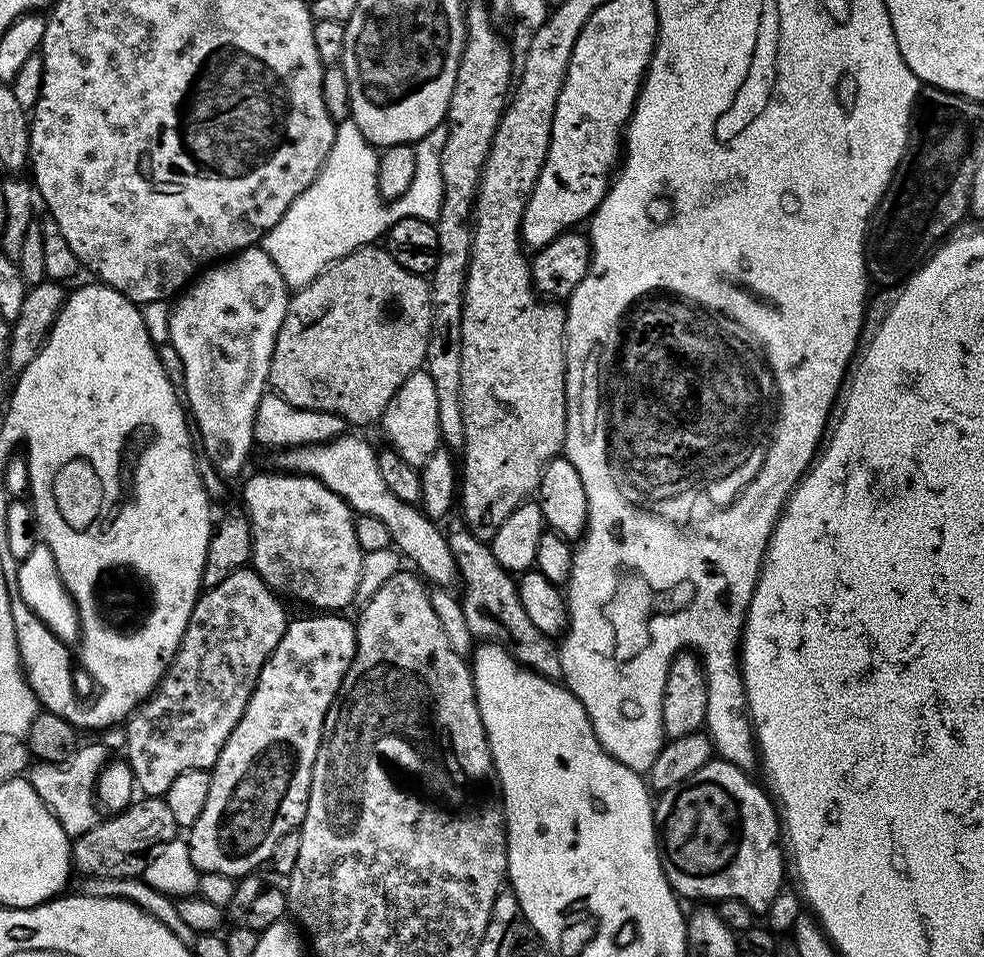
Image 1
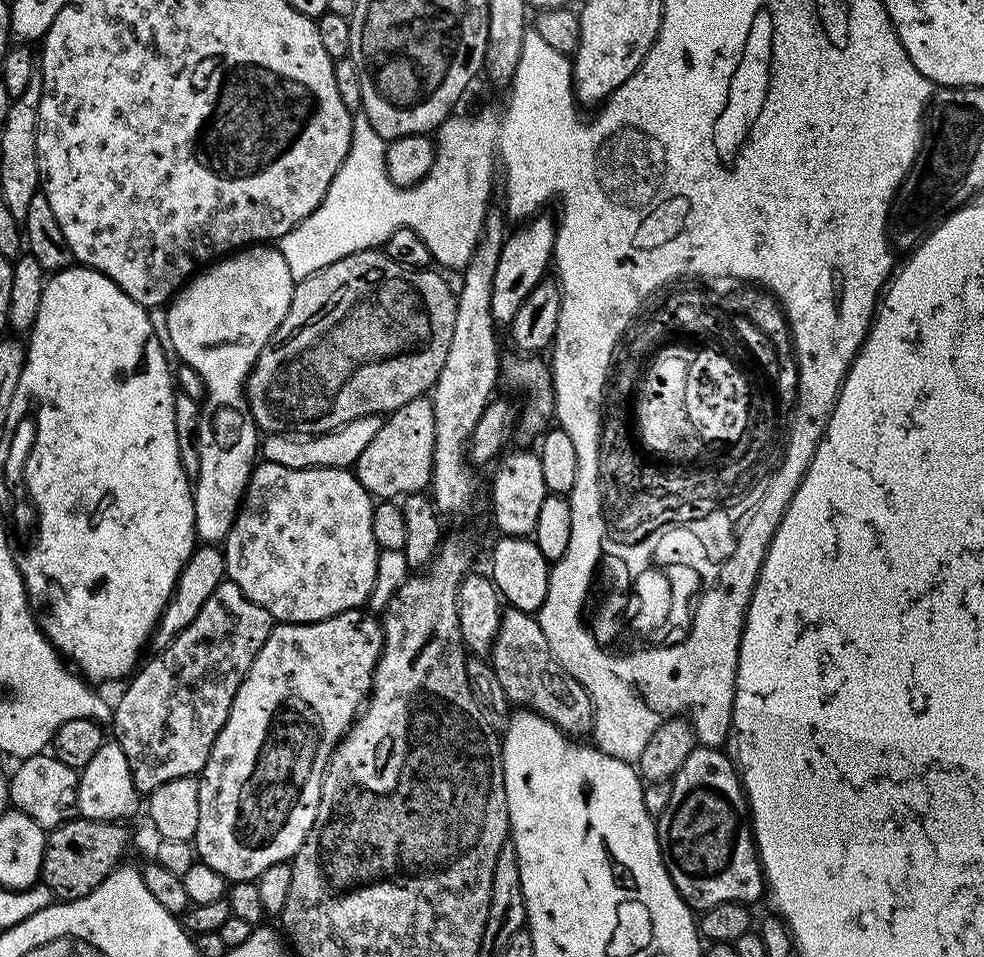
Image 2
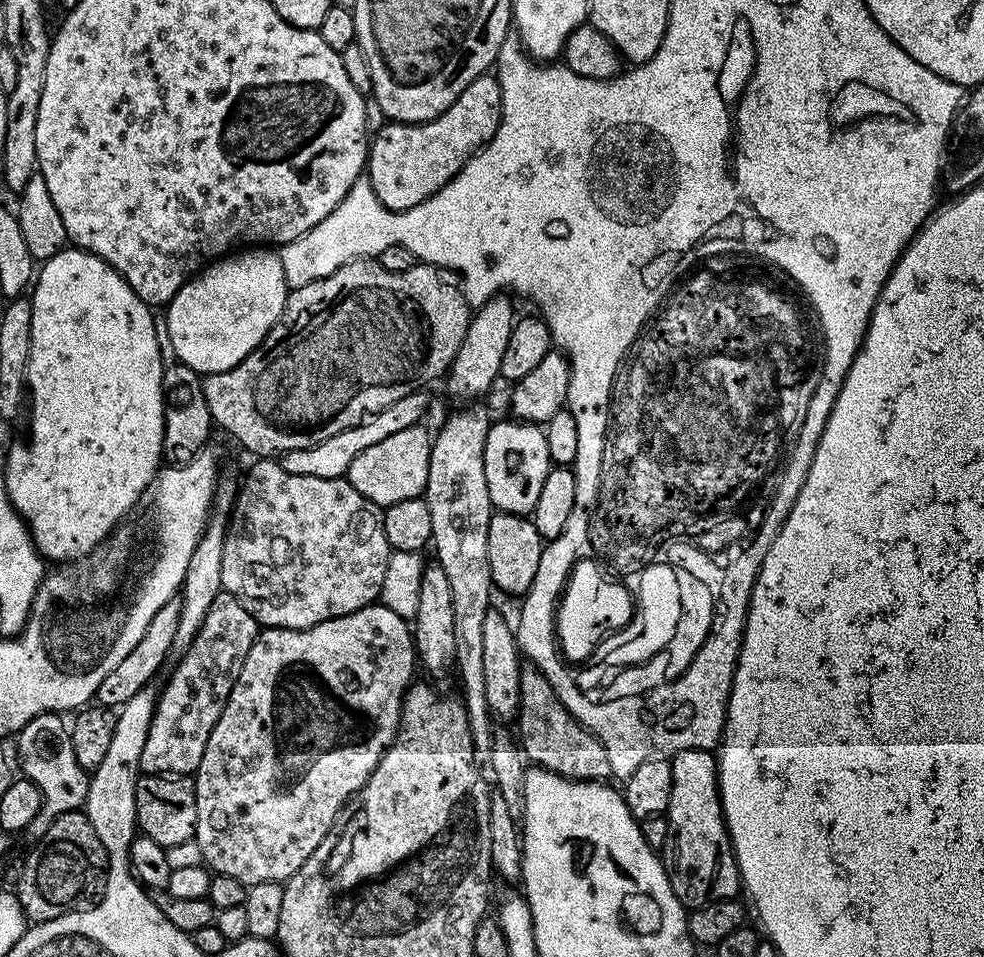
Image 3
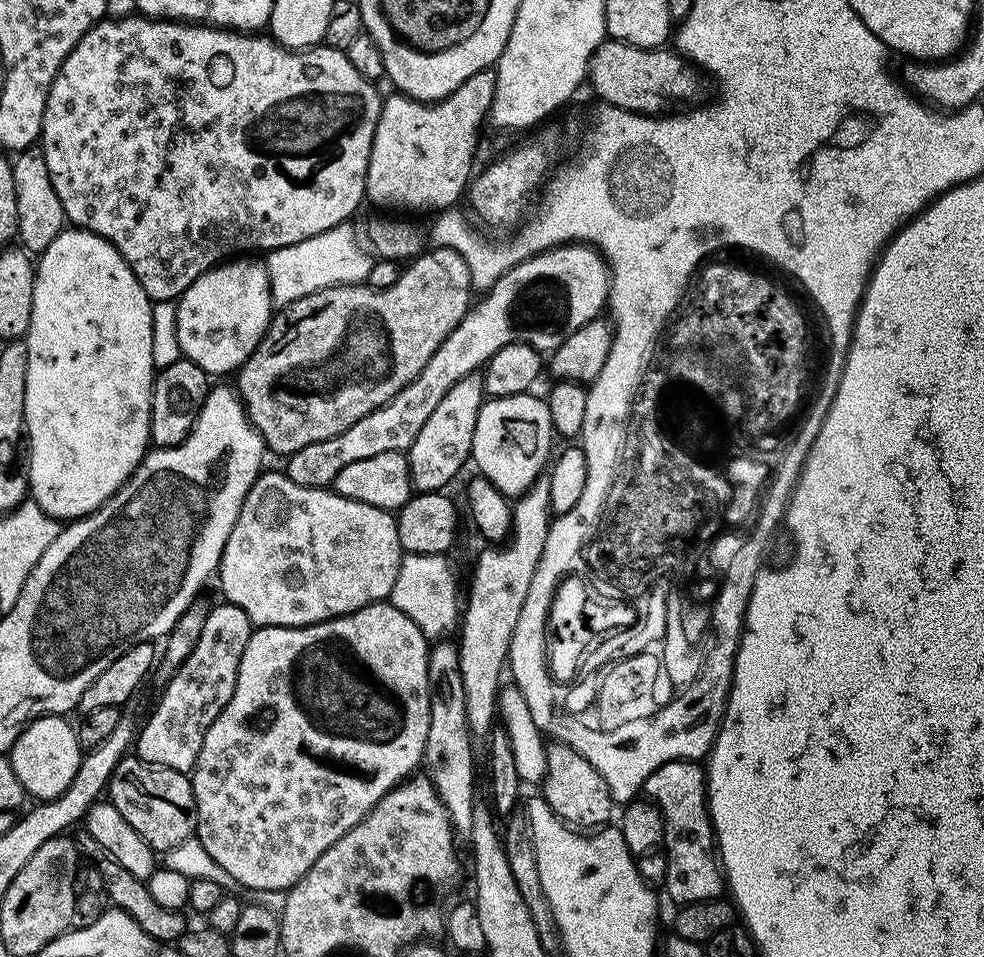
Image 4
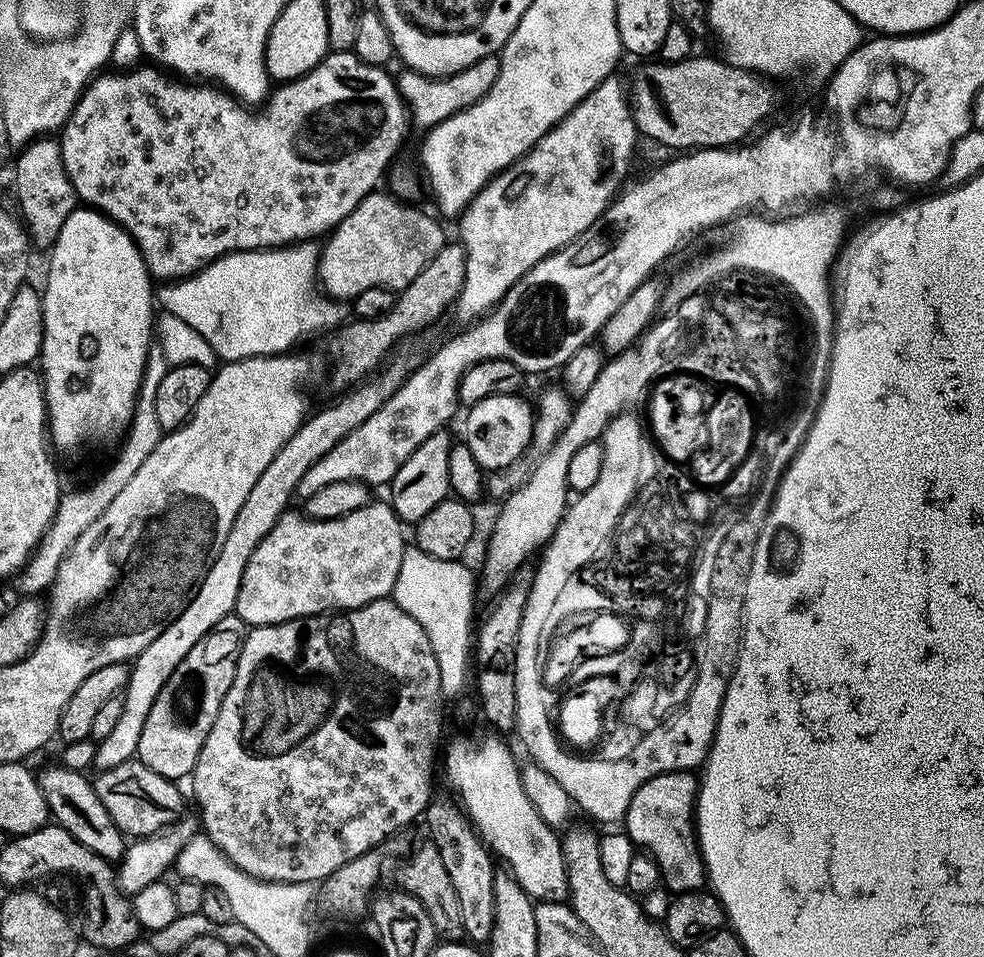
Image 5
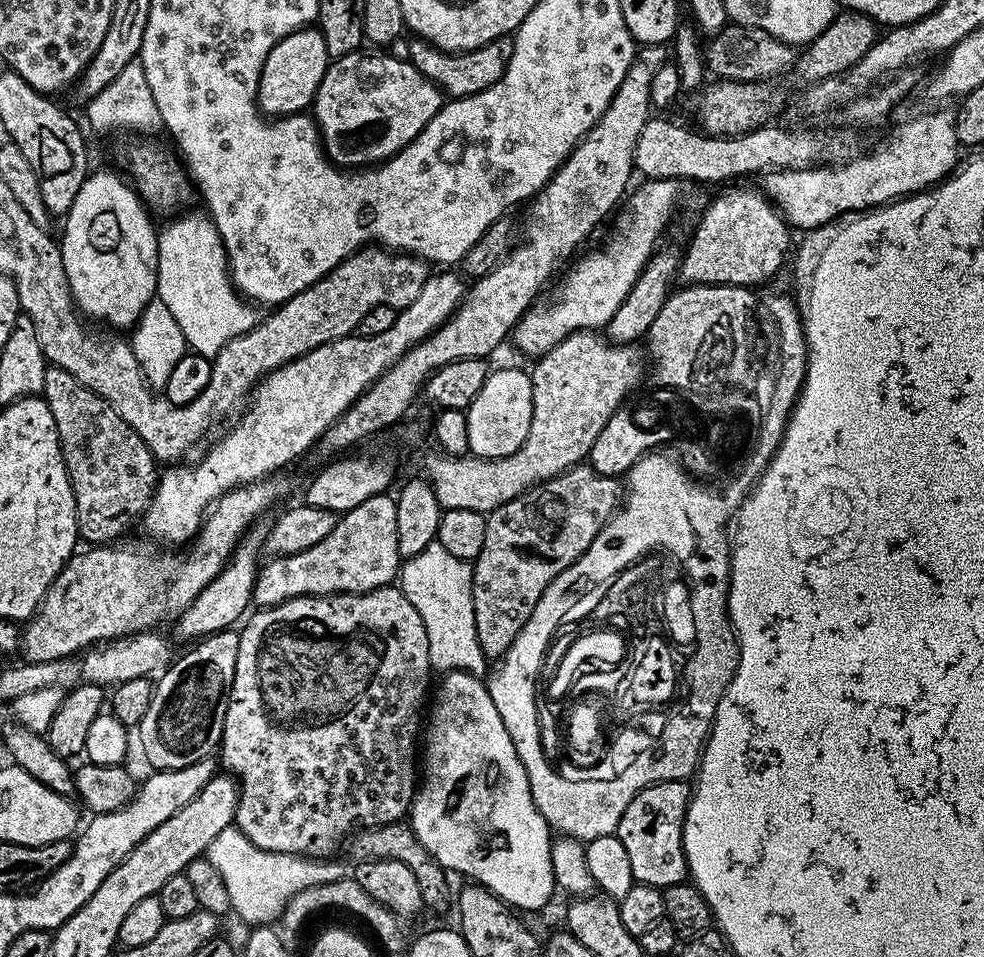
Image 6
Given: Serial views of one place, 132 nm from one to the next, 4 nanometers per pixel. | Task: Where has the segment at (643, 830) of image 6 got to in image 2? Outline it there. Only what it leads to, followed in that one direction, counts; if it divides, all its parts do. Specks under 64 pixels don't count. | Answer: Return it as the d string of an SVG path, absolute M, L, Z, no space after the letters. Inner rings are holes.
M697 746L682 762L682 770L672 777L670 806L658 817L660 852L674 886L688 907L703 910L722 902L755 905L760 895L765 895L764 869L760 866L760 854L756 851L756 838L752 834L752 821L742 787L737 765L731 755L723 756L716 746Z

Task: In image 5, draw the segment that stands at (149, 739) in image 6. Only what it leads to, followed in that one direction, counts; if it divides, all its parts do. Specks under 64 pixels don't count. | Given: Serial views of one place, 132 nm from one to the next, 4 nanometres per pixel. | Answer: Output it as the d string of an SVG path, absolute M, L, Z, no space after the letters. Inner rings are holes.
M233 614L222 618L222 622L211 628L198 646L178 662L174 674L170 674L166 686L162 686L158 698L154 698L142 738L138 738L136 756L150 766L150 770L162 774L167 780L191 777L198 754L206 742L206 734L210 734L210 726L214 726L214 718L218 718L222 698L226 698L234 682L240 651L249 631L249 625L240 616Z

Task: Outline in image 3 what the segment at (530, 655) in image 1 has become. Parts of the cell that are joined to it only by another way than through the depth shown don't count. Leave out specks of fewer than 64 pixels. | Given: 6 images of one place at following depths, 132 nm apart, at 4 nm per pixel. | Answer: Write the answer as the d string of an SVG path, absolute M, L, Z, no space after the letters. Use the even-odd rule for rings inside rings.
M521 667L520 710L514 720L515 723L520 723L519 747L529 761L532 759L533 765L548 772L556 772L573 782L578 780L604 782L612 776L606 746L589 728L576 721L570 710L566 710L566 706L562 706L554 686L550 686L548 679L534 667Z

